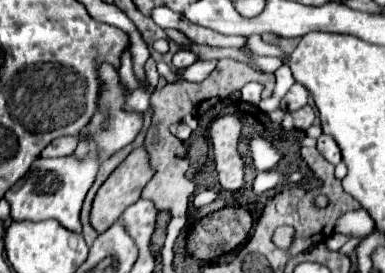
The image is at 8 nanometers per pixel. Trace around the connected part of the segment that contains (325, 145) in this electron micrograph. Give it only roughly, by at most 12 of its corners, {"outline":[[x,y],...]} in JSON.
{"outline":[[322,134],[318,138],[318,152],[330,162],[340,164],[340,150]]}

